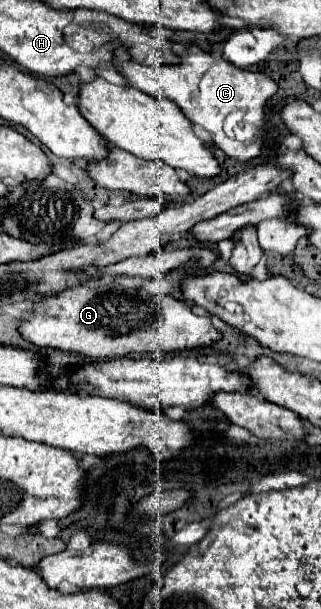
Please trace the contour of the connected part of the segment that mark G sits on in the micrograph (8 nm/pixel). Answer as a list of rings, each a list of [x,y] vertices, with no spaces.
[[[117,282],[109,286],[111,288],[89,288],[87,284],[79,284],[55,296],[39,296],[31,316],[19,322],[19,334],[37,348],[77,352],[93,360],[125,358],[145,352],[165,358],[169,352],[205,348],[223,338],[209,318],[195,316],[191,308],[175,296],[149,294],[141,288],[123,290]]]

